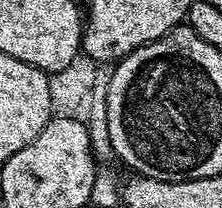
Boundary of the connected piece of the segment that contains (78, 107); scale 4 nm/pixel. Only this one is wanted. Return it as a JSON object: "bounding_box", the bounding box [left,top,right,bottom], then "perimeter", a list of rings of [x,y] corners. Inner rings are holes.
{"bounding_box":[48,54,114,164],"perimeter":[[[79,54],[71,65],[49,76],[48,90],[53,116],[83,122],[91,138],[93,157],[98,163],[104,164],[114,159],[113,147],[110,146],[110,130],[107,129],[107,90],[110,89],[111,76],[109,72],[96,74],[95,70],[96,61],[90,56]]]}

